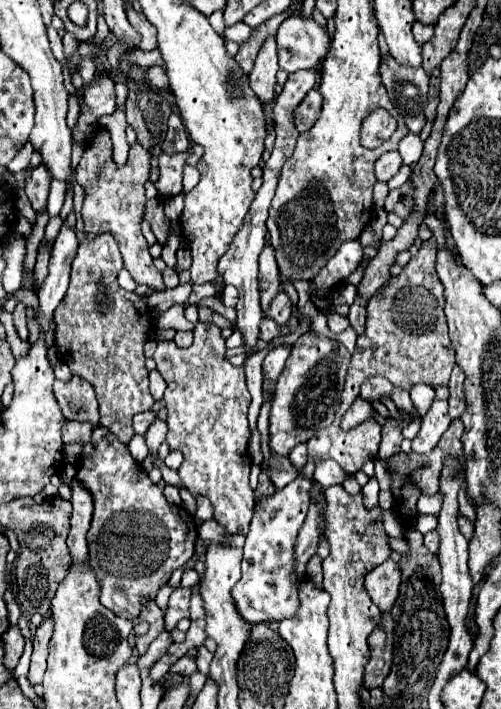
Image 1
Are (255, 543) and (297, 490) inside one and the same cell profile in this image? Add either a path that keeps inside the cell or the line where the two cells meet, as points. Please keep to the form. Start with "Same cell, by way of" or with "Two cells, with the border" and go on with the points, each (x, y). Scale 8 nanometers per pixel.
Same cell, by way of (281, 517)

